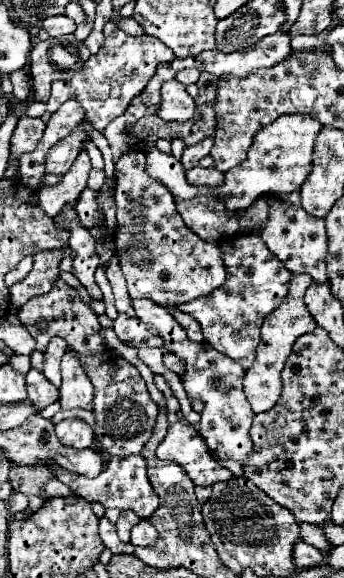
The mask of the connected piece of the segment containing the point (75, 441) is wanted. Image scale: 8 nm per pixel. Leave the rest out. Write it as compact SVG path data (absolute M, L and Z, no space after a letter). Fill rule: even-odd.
M70 417L56 423L56 435L64 445L70 445L76 449L86 449L94 441L94 433L90 425L78 417Z

